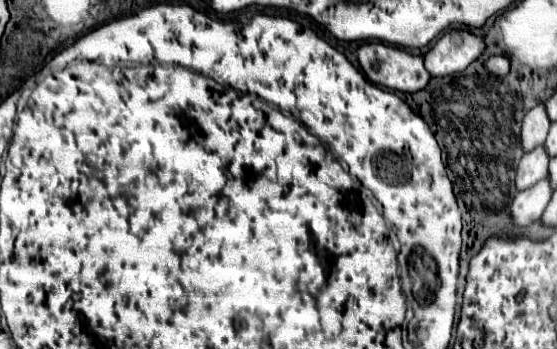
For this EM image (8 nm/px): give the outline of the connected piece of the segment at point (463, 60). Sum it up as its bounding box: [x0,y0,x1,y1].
[424,30,482,76]

